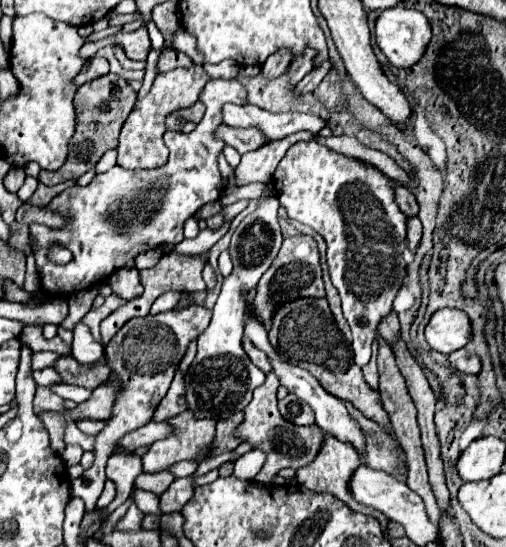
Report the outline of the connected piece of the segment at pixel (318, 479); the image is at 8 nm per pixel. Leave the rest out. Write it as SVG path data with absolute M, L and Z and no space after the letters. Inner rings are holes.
M324 436L324 448L320 448L320 452L318 452L316 460L312 460L312 464L308 464L308 466L296 470L296 478L298 478L298 482L300 482L302 486L306 486L306 488L310 488L310 490L314 490L314 492L326 492L326 494L338 496L342 502L346 502L346 504L348 504L352 510L356 510L356 512L376 516L376 518L380 520L380 524L382 524L382 530L384 530L386 524L388 524L388 518L384 518L380 512L376 512L376 510L372 510L372 508L368 508L368 506L358 504L358 502L350 496L350 492L348 492L348 480L350 480L352 472L358 468L360 462L362 462L362 460L360 460L360 454L356 452L356 448L352 448L352 444L340 444L340 440L332 440L332 436Z

